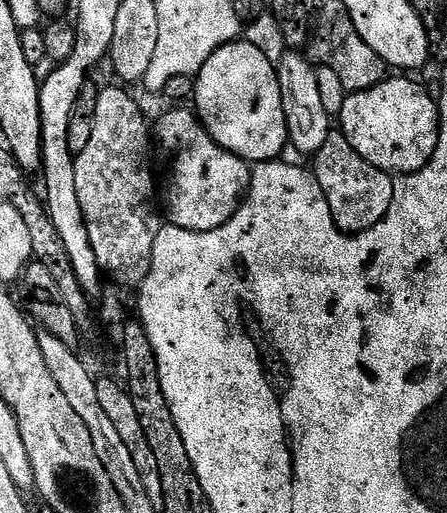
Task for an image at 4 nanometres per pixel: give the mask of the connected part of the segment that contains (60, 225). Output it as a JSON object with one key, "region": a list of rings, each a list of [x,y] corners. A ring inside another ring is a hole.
{"region":[[[39,96],[42,169],[45,174],[43,201],[45,211],[51,216],[51,224],[55,224],[55,232],[59,232],[59,240],[63,240],[63,248],[67,248],[67,256],[71,256],[74,264],[93,264],[95,248],[91,248],[91,236],[87,236],[83,208],[79,208],[79,195],[75,192],[75,146],[69,143],[69,133],[73,130],[73,113],[78,106],[76,102],[45,102],[45,98]]]}

